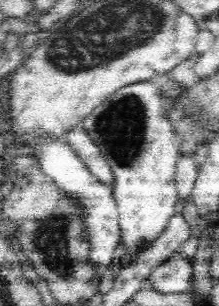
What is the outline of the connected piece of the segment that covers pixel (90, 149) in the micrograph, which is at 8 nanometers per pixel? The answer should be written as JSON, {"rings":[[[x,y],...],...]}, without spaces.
{"rings":[[[82,122],[66,132],[66,142],[71,146],[79,160],[104,184],[111,185],[113,181],[110,166],[106,164],[98,145],[89,138],[88,132],[83,128]]]}

